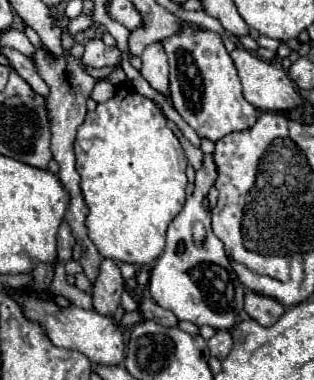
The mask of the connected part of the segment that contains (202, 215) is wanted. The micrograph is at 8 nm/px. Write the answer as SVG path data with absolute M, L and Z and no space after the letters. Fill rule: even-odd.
M205 155L203 167L201 171L197 171L195 177L195 191L187 199L183 211L171 221L165 251L151 269L149 293L161 307L173 311L177 319L185 319L195 325L209 325L213 329L231 329L239 311L243 309L245 289L239 283L223 251L223 243L211 231L211 209L207 201L207 191L215 183L215 179L215 163L211 155ZM195 223L203 223L205 227L205 239L201 243L193 241Z

